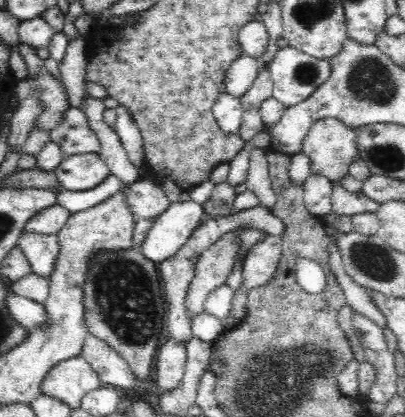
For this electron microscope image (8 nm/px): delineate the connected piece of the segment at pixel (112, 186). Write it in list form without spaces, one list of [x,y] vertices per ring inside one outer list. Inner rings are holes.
[[[109,172],[101,184],[87,188],[87,190],[67,190],[59,186],[56,194],[57,202],[71,214],[75,214],[101,204],[109,196],[113,196],[115,190],[119,190],[119,180],[113,173]]]

